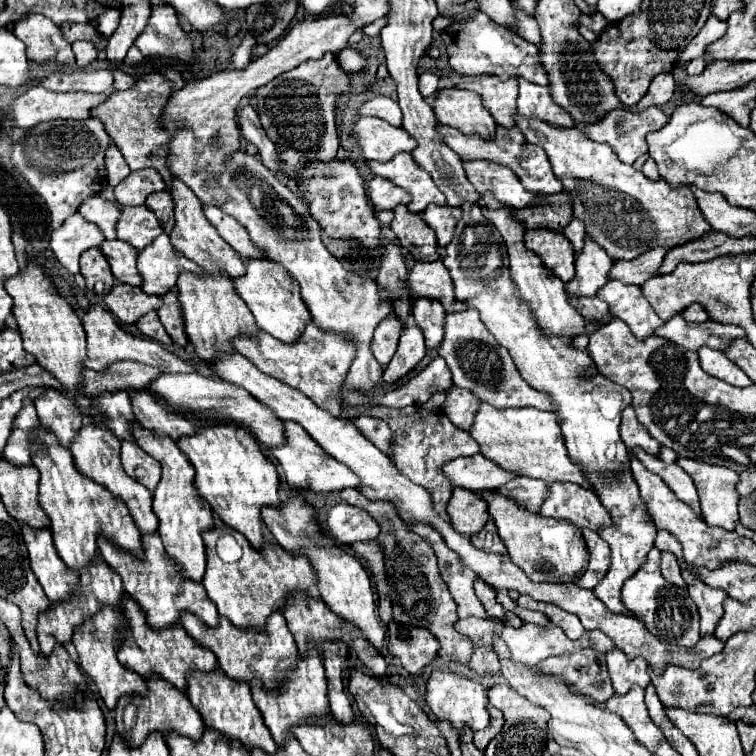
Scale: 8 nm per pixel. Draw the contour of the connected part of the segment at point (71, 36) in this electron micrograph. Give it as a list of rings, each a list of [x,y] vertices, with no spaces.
[[[65,22],[59,26],[63,38],[73,44],[75,40],[87,40],[87,42],[93,42],[93,46],[101,52],[103,50],[103,38],[101,34],[95,30],[93,24],[75,24],[75,22]]]

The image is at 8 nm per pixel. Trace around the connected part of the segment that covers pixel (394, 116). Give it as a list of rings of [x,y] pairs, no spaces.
[[[375,98],[375,100],[369,100],[367,104],[363,104],[359,108],[359,114],[361,116],[375,116],[375,118],[381,118],[393,126],[401,126],[401,108],[395,100],[391,98]]]

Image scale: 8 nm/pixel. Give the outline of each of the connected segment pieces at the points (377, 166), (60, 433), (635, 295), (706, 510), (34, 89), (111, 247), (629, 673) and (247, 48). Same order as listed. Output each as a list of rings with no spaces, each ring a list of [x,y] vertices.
[[[399,154],[391,162],[385,162],[385,164],[369,162],[369,168],[375,176],[383,176],[391,180],[393,184],[401,186],[413,196],[411,204],[407,206],[411,212],[419,214],[429,204],[437,204],[437,206],[447,204],[443,192],[435,186],[431,176],[423,168],[419,168],[419,164],[411,158],[411,154]]]
[[[47,388],[47,392],[39,396],[37,414],[39,422],[47,426],[51,432],[55,432],[63,446],[69,446],[79,426],[83,426],[81,410],[75,408],[71,398],[53,388]]]
[[[609,280],[599,292],[597,298],[609,304],[609,312],[619,320],[627,322],[631,332],[645,340],[663,324],[663,320],[655,314],[647,298],[643,296],[639,286],[629,286],[619,280]]]
[[[679,458],[677,464],[691,476],[691,480],[695,482],[697,494],[699,494],[699,502],[701,502],[701,516],[709,526],[717,526],[723,530],[733,532],[735,526],[739,524],[739,514],[737,514],[737,502],[739,502],[739,494],[735,490],[737,482],[739,482],[739,474],[733,470],[727,470],[723,466],[709,466],[705,462],[697,462],[697,460],[687,460],[687,458]]]
[[[31,86],[27,94],[15,98],[11,116],[19,128],[31,128],[57,118],[87,120],[91,116],[91,110],[105,100],[107,94],[51,92],[43,86]]]
[[[105,240],[101,244],[103,254],[107,256],[113,276],[123,282],[123,284],[131,284],[131,286],[141,286],[143,278],[137,270],[137,250],[121,240]]]
[[[615,650],[607,654],[607,670],[615,688],[615,694],[627,694],[633,684],[639,684],[645,688],[649,684],[649,672],[647,662],[643,658],[635,658],[627,662],[623,652]]]
[[[247,34],[245,36],[245,42],[233,54],[233,62],[231,62],[233,68],[241,70],[241,68],[245,68],[251,62],[251,48],[253,48],[253,44],[255,44],[255,36],[253,34]]]

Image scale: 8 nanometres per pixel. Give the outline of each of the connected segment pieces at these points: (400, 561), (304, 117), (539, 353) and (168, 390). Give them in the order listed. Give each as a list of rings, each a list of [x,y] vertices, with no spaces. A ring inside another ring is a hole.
[[[345,488],[339,494],[347,504],[367,510],[381,526],[381,534],[379,534],[377,542],[381,544],[381,548],[385,552],[385,568],[387,568],[387,580],[389,580],[389,588],[391,588],[391,602],[393,602],[393,620],[399,624],[427,628],[439,640],[439,644],[441,644],[439,656],[443,660],[457,660],[461,664],[467,664],[471,658],[473,646],[471,646],[471,640],[457,634],[453,628],[453,624],[457,622],[457,604],[453,602],[453,598],[447,590],[447,584],[439,576],[437,558],[435,558],[431,546],[427,542],[423,542],[423,538],[415,536],[413,532],[409,532],[405,528],[403,520],[399,518],[399,514],[391,502],[385,502],[385,500],[371,502],[355,488]]]
[[[325,54],[319,60],[307,60],[299,64],[297,68],[277,76],[269,84],[261,86],[255,90],[255,94],[249,98],[249,106],[253,106],[261,118],[261,124],[267,132],[267,136],[277,144],[279,154],[281,154],[281,168],[287,174],[287,178],[293,178],[295,172],[305,168],[311,158],[321,158],[321,160],[331,160],[337,156],[339,150],[339,138],[337,138],[337,100],[343,94],[349,94],[351,82],[349,76],[339,68],[335,54]]]
[[[463,204],[461,208],[463,218],[455,228],[455,236],[445,248],[447,256],[443,258],[455,284],[455,296],[469,308],[479,310],[483,324],[497,338],[497,342],[509,350],[527,384],[547,392],[559,406],[557,414],[563,418],[561,430],[569,456],[573,462],[583,466],[585,476],[595,486],[595,494],[601,498],[603,506],[613,518],[609,528],[599,530],[599,536],[611,546],[613,564],[593,592],[611,612],[627,614],[627,608],[623,608],[621,600],[621,586],[639,570],[647,558],[647,552],[653,548],[657,534],[653,518],[647,512],[647,506],[639,496],[639,488],[631,476],[627,448],[619,436],[621,414],[631,404],[631,392],[601,376],[597,368],[593,376],[585,380],[583,372],[591,364],[595,366],[589,352],[575,350],[571,334],[557,336],[543,332],[537,326],[529,304],[519,296],[519,290],[509,276],[507,248],[499,230],[483,216],[477,204]]]
[[[163,374],[159,380],[155,380],[149,390],[165,400],[175,410],[191,410],[199,418],[207,420],[225,420],[239,424],[241,428],[255,434],[255,438],[265,444],[267,448],[277,448],[285,444],[285,426],[277,418],[273,410],[269,410],[265,404],[257,402],[249,392],[243,392],[243,388],[235,388],[233,384],[227,384],[217,378],[203,378],[199,374]]]

